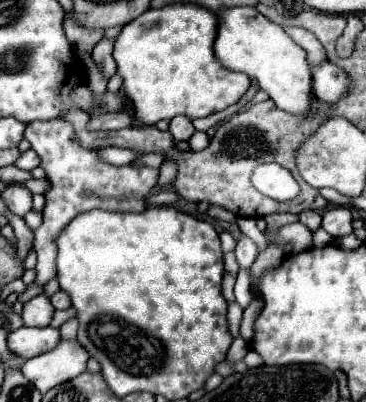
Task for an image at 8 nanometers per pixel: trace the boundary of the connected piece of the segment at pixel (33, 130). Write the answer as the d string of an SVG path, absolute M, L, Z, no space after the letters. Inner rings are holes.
M51 119L51 121L31 121L25 129L25 139L31 143L31 149L41 157L41 167L47 173L47 179L51 181L51 191L45 195L45 207L43 207L43 223L35 229L35 241L33 249L37 251L37 267L35 267L35 283L45 285L49 279L55 277L55 237L61 233L61 229L75 219L75 215L91 211L91 209L105 209L105 211L143 211L145 201L143 199L157 183L159 169L139 167L133 169L129 165L113 167L109 163L103 163L97 157L97 151L85 149L79 145L75 131L71 125L63 119ZM85 191L91 191L93 197L87 197Z

